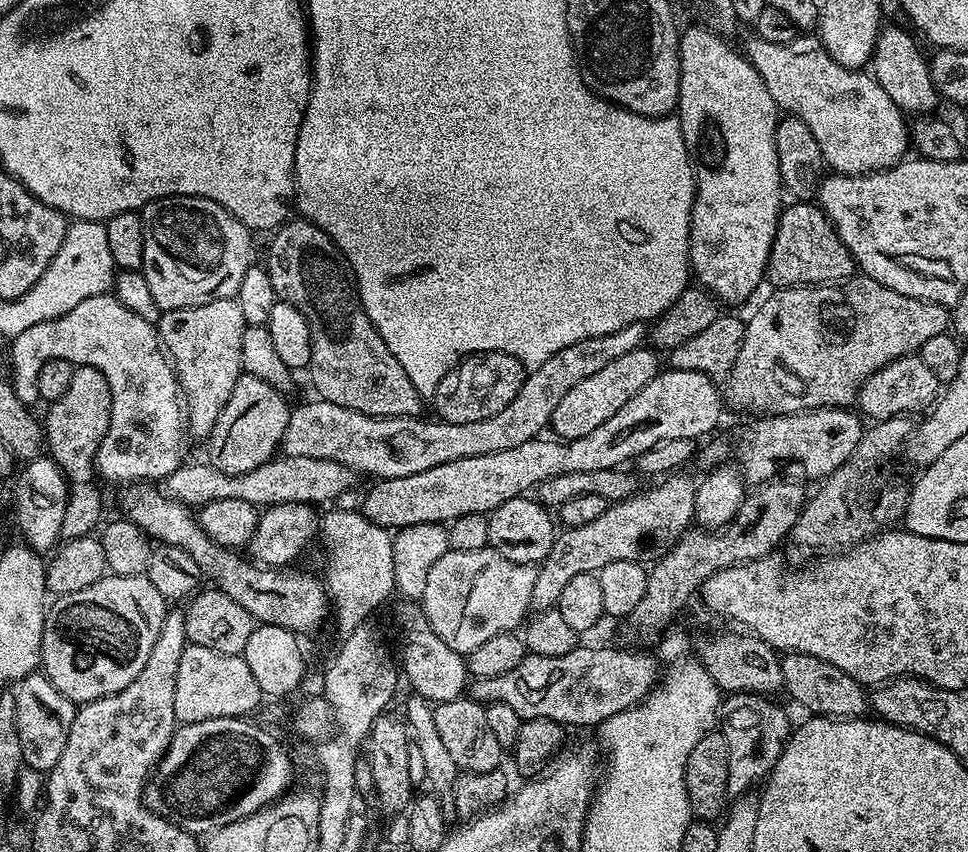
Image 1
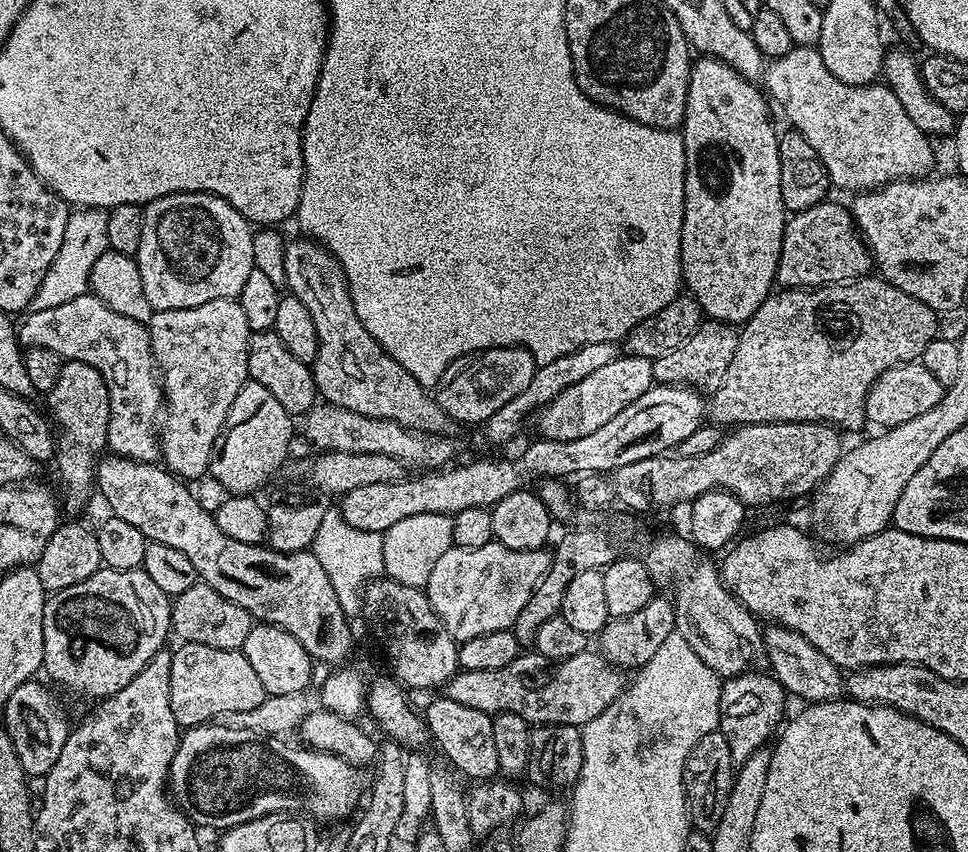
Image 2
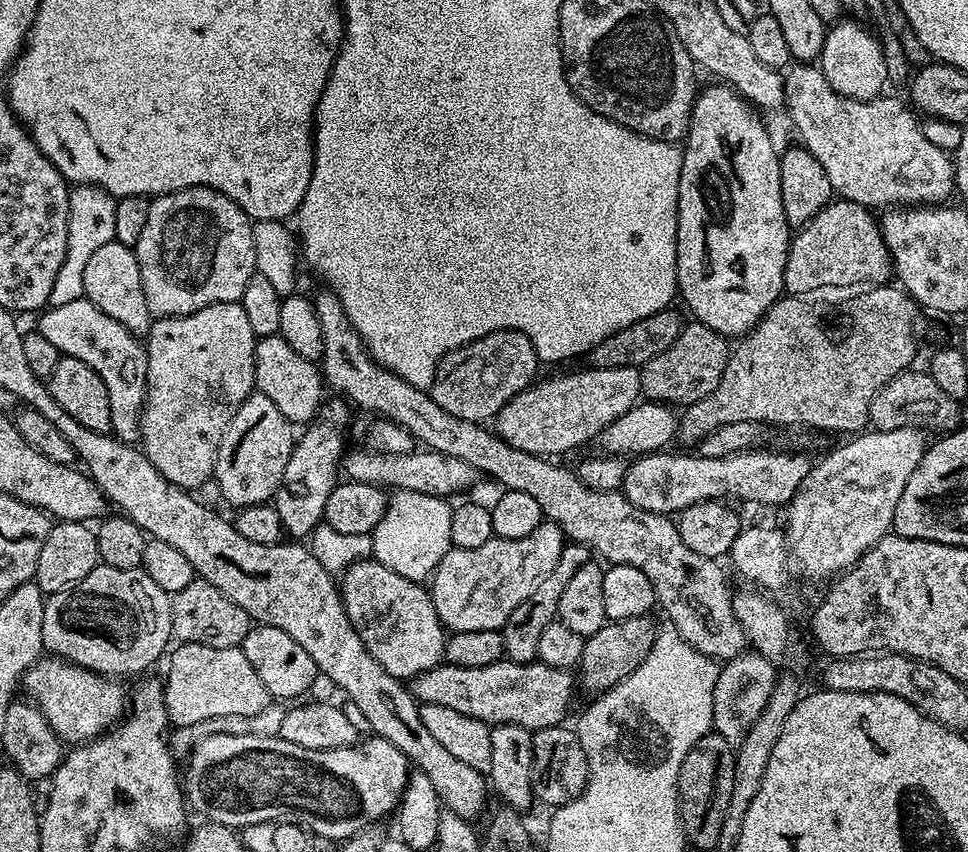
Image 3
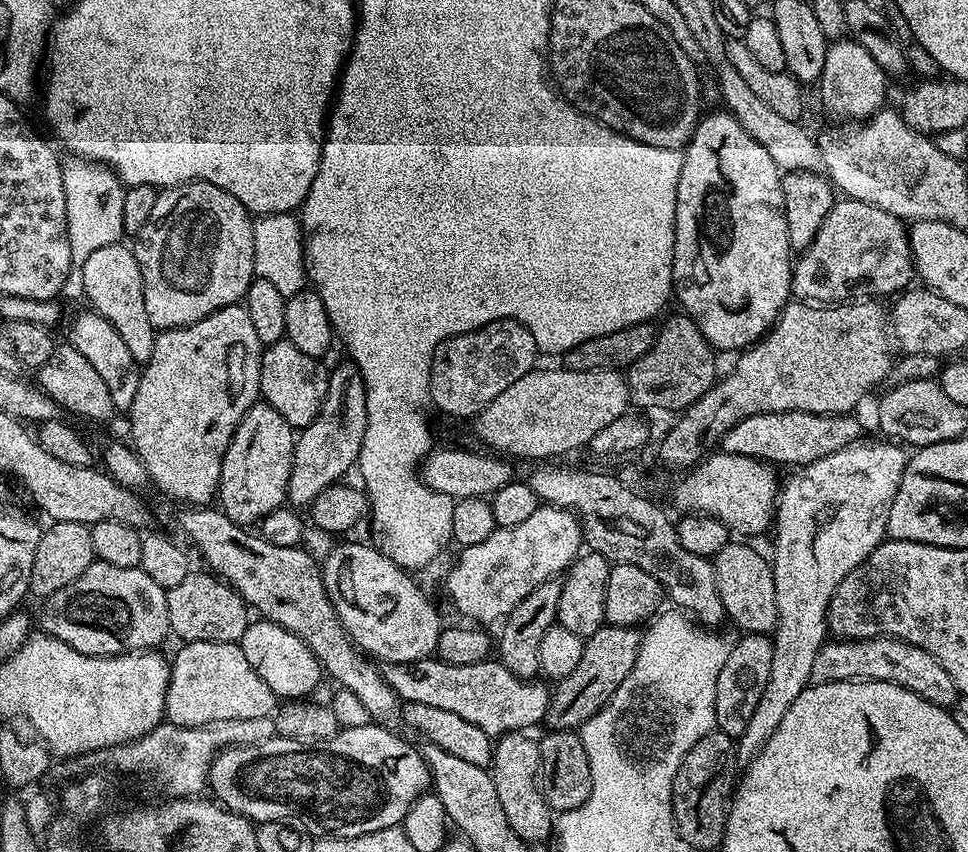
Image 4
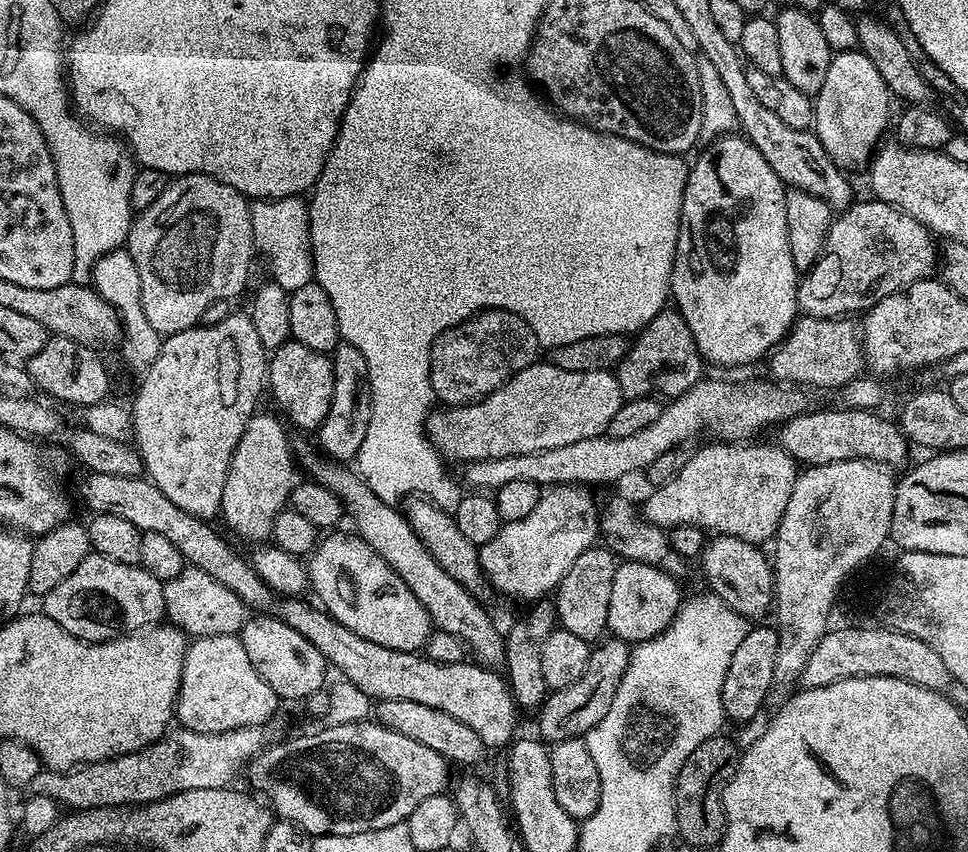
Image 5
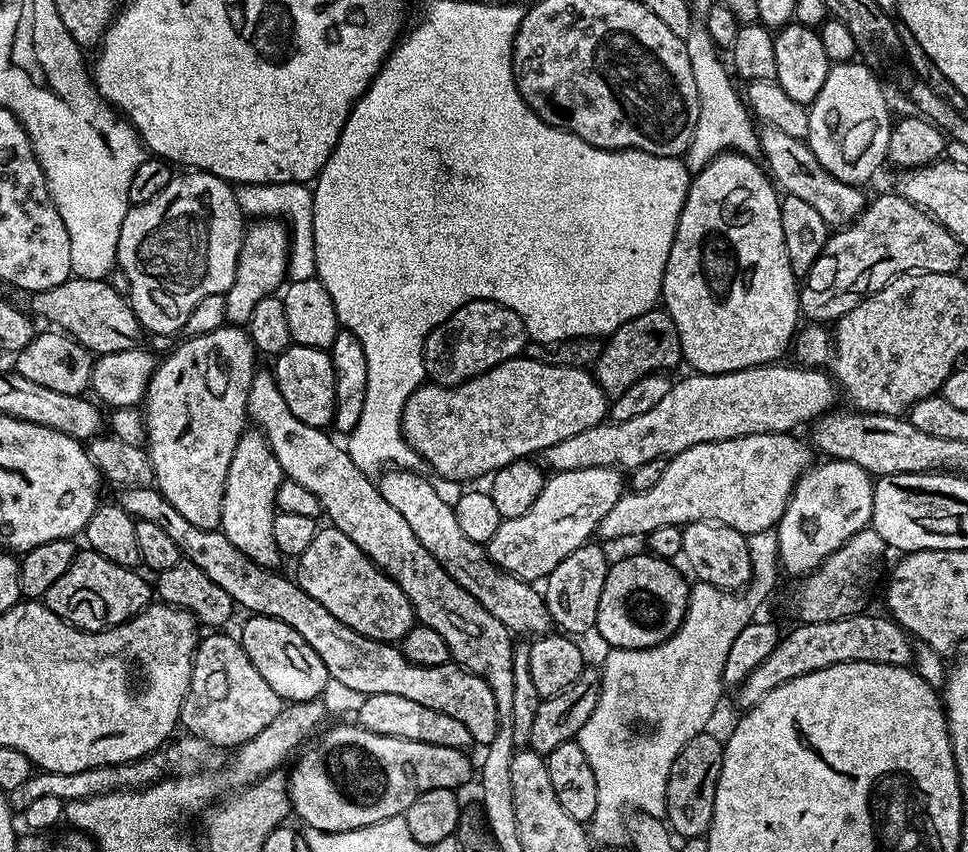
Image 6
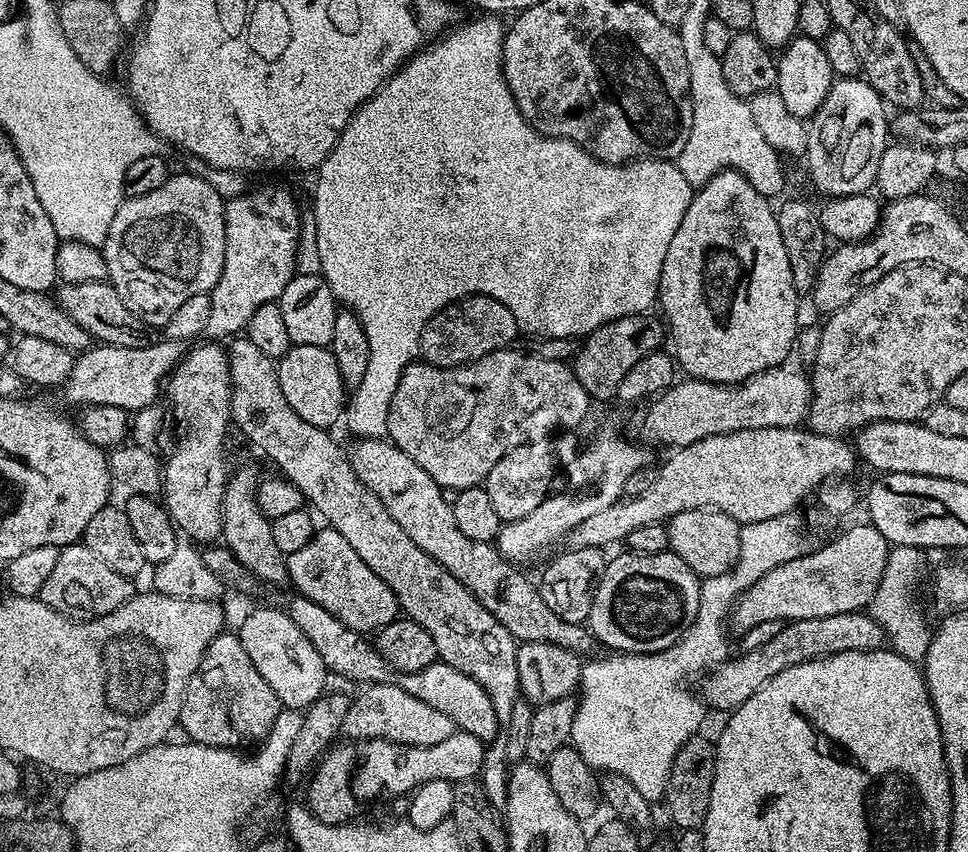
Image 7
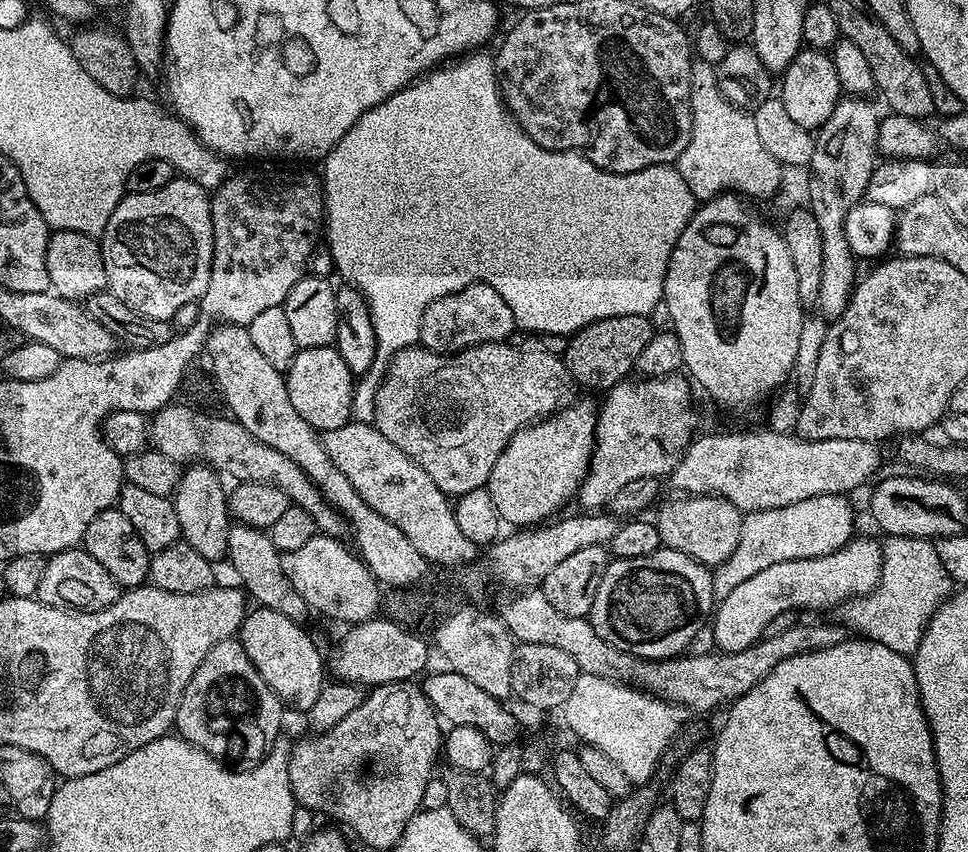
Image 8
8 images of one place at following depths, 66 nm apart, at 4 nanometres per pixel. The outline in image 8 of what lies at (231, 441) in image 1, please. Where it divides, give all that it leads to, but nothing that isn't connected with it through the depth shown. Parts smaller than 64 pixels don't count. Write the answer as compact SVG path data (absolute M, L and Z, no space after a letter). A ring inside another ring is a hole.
M233 523L228 530L226 560L227 563L232 563L237 578L241 580L239 583L242 585L243 591L251 599L253 596L259 607L278 610L278 614L286 614L286 618L297 622L307 621L310 609L306 598L302 598L302 594L298 594L298 590L294 590L290 578L286 578L286 570L282 570L282 553L276 549L274 542L270 542L265 529Z

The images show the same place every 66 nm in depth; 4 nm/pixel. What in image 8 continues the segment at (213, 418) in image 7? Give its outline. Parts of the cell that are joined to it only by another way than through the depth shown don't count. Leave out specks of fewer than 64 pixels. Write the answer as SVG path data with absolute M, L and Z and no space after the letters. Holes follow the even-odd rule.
M188 466L181 471L180 484L174 493L181 537L194 546L202 558L213 562L223 561L228 555L230 513L226 488L220 485L219 479L221 477L207 466Z

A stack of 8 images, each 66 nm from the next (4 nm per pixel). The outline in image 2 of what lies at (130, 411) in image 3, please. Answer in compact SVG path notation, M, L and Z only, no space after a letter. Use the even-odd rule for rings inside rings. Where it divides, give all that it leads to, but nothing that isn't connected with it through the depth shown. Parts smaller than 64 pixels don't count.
M93 294L79 296L50 310L29 311L24 318L24 325L19 325L18 333L25 349L45 348L54 350L54 354L58 355L68 352L64 360L86 362L86 366L94 366L94 370L108 381L112 426L107 451L147 464L159 461L158 421L162 416L162 381L156 358L152 355L147 327L118 314Z

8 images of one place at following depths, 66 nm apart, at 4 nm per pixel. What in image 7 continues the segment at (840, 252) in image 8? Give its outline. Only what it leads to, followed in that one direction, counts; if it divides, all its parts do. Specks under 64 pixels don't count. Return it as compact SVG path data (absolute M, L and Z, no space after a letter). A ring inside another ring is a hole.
M840 78L833 83L830 94L826 94L826 102L811 117L808 124L808 172L812 175L812 184L825 197L862 196L875 185L878 174L878 162L882 162L882 154L890 143L890 112L876 90L869 86L863 78Z

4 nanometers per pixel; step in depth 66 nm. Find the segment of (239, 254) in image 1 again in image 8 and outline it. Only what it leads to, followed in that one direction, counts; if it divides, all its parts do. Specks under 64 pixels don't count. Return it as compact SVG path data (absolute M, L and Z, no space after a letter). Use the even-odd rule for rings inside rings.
M173 178L162 190L150 190L146 194L128 192L110 214L110 222L106 222L98 243L106 266L107 291L112 292L114 298L122 298L122 302L140 316L171 321L180 306L199 301L208 289L214 254L209 193L205 185L192 178Z

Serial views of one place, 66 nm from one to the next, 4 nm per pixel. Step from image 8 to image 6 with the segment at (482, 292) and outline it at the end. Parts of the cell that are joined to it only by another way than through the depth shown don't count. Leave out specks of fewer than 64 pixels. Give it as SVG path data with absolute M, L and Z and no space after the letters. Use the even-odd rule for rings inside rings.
M471 300L442 322L424 343L424 371L433 384L451 386L481 376L494 366L515 360L525 351L530 337L522 318L493 300Z

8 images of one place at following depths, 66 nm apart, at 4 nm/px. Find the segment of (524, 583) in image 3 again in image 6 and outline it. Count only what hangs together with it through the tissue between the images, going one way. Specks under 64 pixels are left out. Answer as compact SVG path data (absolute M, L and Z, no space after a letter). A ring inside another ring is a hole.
M616 466L553 471L545 479L538 498L534 498L526 514L518 514L518 518L509 520L501 519L498 531L486 546L488 557L495 562L500 571L509 572L511 576L517 576L520 580L543 581L552 573L554 566L558 566L558 562L566 558L566 554L574 554L574 550L578 550L593 539L602 518L610 514L610 506L614 506L614 502L618 502L625 491L626 484L625 481L624 484L620 481L620 475L621 469Z

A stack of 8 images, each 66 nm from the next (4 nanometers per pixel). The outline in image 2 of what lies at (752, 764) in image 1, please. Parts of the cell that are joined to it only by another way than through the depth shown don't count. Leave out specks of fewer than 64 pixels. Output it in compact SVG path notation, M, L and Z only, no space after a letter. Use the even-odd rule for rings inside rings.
M764 670L747 671L725 679L721 683L718 731L729 742L730 754L736 766L744 764L746 758L750 758L750 754L765 747L773 739L774 733L785 719L784 699L786 693L782 685L775 676Z

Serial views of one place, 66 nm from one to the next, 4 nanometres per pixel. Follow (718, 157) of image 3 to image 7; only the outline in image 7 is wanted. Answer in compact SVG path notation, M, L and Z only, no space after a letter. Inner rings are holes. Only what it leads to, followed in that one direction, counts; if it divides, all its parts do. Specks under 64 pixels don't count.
M729 170L718 173L714 178L710 178L710 182L695 189L686 214L682 214L682 222L678 222L678 231L670 242L670 250L666 250L666 262L662 262L658 308L661 308L659 311L666 321L666 328L670 333L670 344L672 340L673 346L676 347L676 352L674 351L675 363L685 377L693 380L705 380L708 383L740 384L760 372L781 367L786 361L784 359L787 358L788 352L790 356L793 351L798 331L798 323L796 324L798 293L792 284L790 258L786 254L786 246L782 242L782 230L778 230L777 209L774 204L772 208L772 204L773 201L769 197L763 196L743 172Z

